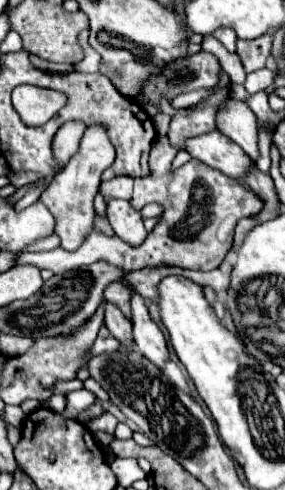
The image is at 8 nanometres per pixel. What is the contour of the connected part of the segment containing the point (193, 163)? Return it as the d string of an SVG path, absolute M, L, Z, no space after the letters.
M158 136L152 144L150 152L150 166L152 174L146 178L134 180L134 194L132 194L132 208L142 210L146 204L160 204L164 212L160 214L154 230L148 234L144 244L132 248L120 238L108 238L100 232L90 232L84 244L68 252L64 248L54 248L50 252L30 254L20 252L16 256L18 264L32 264L40 270L50 270L54 274L70 272L84 264L94 264L96 260L110 260L110 264L120 266L124 272L132 272L144 266L180 266L190 270L214 270L224 260L226 252L232 246L234 226L240 218L254 216L262 208L262 200L246 186L238 184L236 180L216 172L216 168L208 168L208 164L200 164L200 160L192 158L188 164L178 168L174 174L170 170L170 162L174 160L174 148L168 144L166 136Z

